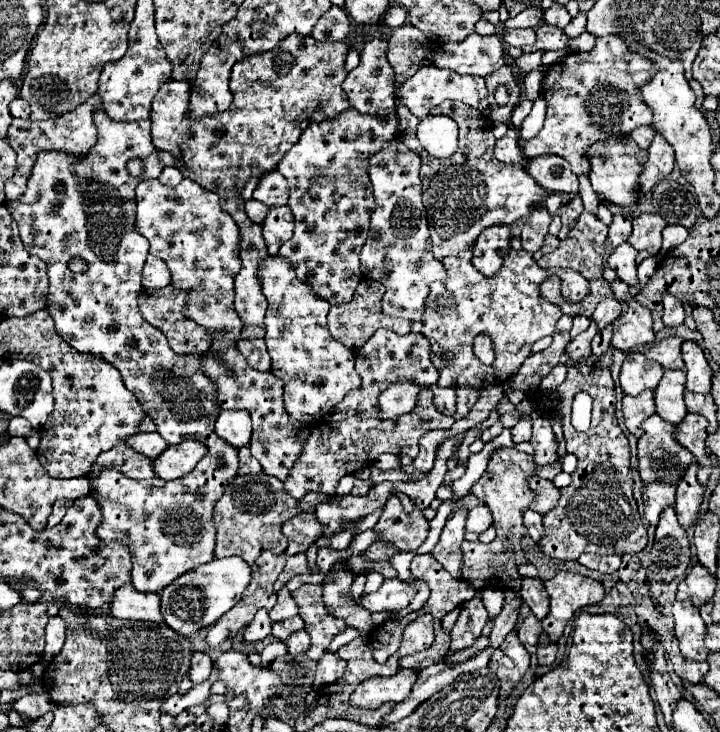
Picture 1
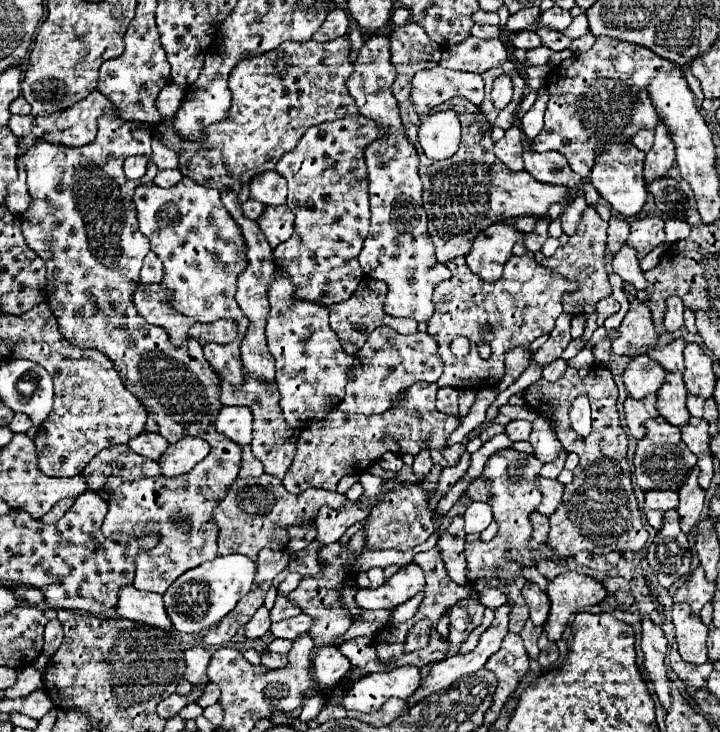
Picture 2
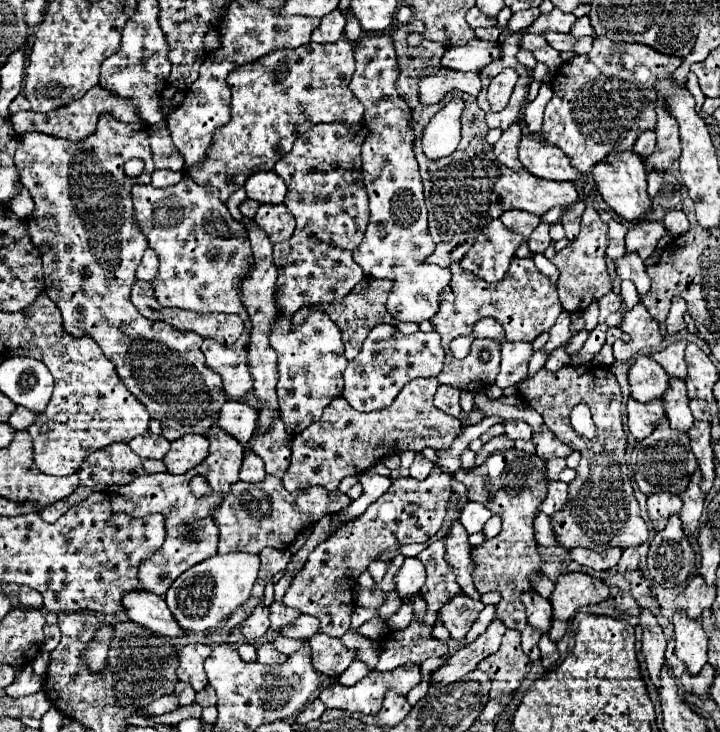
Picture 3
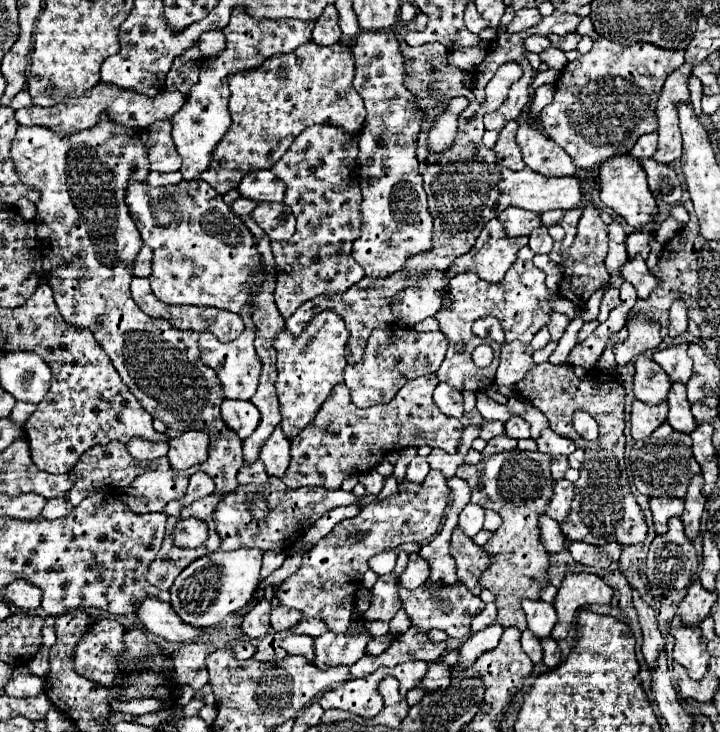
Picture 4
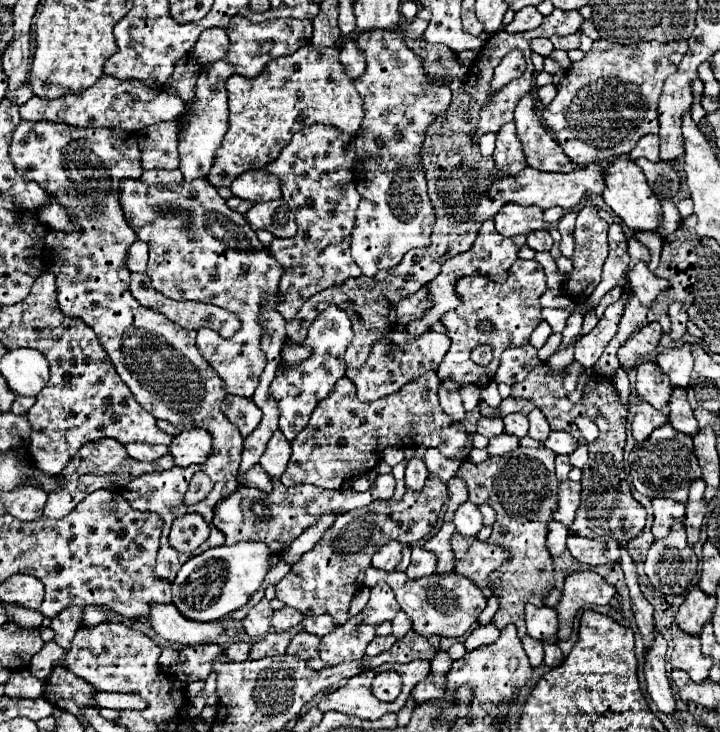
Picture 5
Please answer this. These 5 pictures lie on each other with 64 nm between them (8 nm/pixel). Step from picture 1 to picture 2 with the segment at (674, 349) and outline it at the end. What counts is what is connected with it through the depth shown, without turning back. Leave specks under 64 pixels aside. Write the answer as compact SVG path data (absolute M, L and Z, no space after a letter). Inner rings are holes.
M678 338L664 348L650 348L648 356L656 360L666 372L684 372L684 358L682 358L684 346L686 346L686 340Z

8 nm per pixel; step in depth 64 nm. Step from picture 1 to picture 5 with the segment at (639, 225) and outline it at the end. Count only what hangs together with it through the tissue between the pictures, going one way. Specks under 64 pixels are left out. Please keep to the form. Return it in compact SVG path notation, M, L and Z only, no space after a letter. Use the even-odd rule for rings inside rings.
M630 238L628 240L628 254L630 254L630 264L636 264L636 262L650 262L650 252L646 246L642 246L638 240Z

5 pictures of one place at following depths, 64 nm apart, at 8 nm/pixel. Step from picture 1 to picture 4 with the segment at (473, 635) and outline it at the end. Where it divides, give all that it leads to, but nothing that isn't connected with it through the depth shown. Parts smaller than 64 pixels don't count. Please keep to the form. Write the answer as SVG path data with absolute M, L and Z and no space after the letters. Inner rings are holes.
M396 582L396 586L402 600L402 608L406 610L412 624L420 628L420 632L430 632L432 628L436 628L446 632L452 638L464 638L466 634L470 634L472 618L480 614L486 606L480 600L480 596L474 596L472 592L468 592L468 588L464 588L464 584L460 582L448 584L448 588L436 588L436 584L428 584L428 582L424 582L424 586L416 590L408 590L400 582Z

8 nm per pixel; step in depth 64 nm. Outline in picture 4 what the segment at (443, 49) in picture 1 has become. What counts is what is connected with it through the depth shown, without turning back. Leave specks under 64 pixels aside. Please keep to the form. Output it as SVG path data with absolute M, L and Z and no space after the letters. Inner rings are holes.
M480 44L478 48L460 48L460 50L452 50L448 54L448 62L456 68L462 68L462 70L470 72L484 60L486 54L488 54L486 44Z

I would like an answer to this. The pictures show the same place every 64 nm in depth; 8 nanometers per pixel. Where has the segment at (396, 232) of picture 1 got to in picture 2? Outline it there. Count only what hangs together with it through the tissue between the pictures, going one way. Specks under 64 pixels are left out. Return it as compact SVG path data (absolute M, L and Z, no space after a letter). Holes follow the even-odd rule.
M376 120L382 138L374 140L366 150L368 194L370 194L370 234L358 254L358 262L366 276L380 278L388 284L384 312L398 318L428 322L434 304L434 288L451 278L450 270L434 258L434 242L428 236L426 212L422 206L422 182L418 176L418 154L408 142L402 120Z

